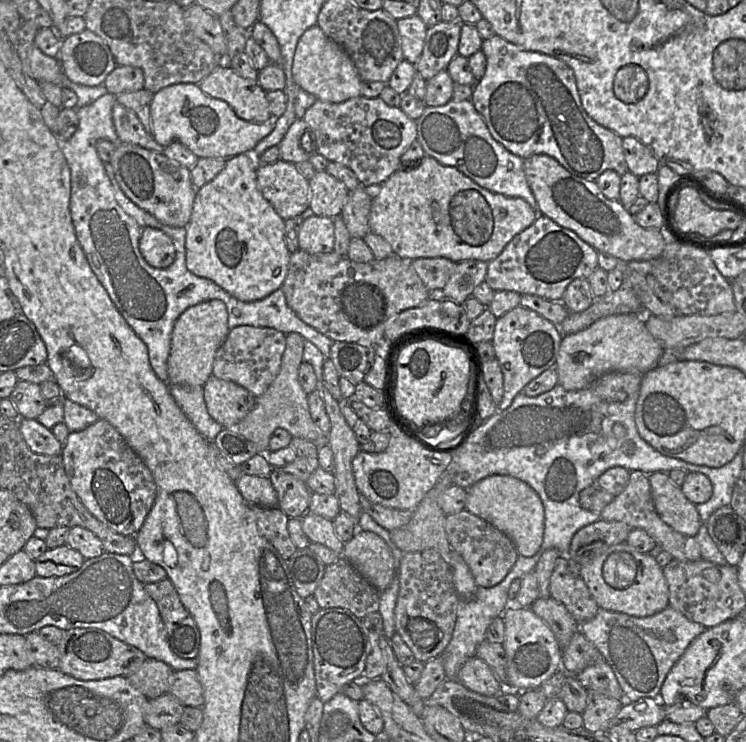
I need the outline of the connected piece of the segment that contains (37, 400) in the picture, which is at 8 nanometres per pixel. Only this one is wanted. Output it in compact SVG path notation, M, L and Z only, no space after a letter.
M19 380L9 399L17 409L21 419L37 419L47 408L40 385Z

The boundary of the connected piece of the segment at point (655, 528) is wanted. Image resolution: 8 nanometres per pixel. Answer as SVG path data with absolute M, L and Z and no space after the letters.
M639 470L630 471L629 481L624 490L600 513L600 519L608 522L623 522L631 529L642 529L656 542L657 547L675 560L694 562L701 560L701 552L695 537L682 535L667 525L658 515L649 482L649 475Z

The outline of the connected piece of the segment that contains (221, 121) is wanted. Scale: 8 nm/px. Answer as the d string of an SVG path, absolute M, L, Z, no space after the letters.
M179 83L159 90L151 103L152 136L163 147L180 142L199 158L219 157L228 159L242 154L253 153L258 143L268 136L274 128L274 120L254 123L239 118L225 101L210 97L202 91L199 84Z

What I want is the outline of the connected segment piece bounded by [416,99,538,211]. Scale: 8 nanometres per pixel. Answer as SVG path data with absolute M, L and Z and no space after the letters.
M470 99L463 101L450 100L445 105L437 107L426 106L421 117L416 120L416 124L417 141L421 144L425 156L436 159L442 165L455 167L482 188L507 197L522 198L534 210L538 211L537 201L527 183L524 160L507 151L492 137L485 121Z

